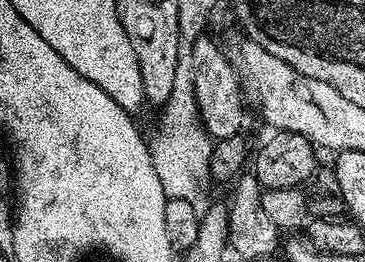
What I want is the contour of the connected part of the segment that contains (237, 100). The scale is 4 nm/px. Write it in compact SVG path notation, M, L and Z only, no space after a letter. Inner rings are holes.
M209 34L198 35L193 42L193 85L197 114L210 137L219 141L238 135L245 124L246 101L243 99L243 84L225 56L224 47L218 41L216 44Z

